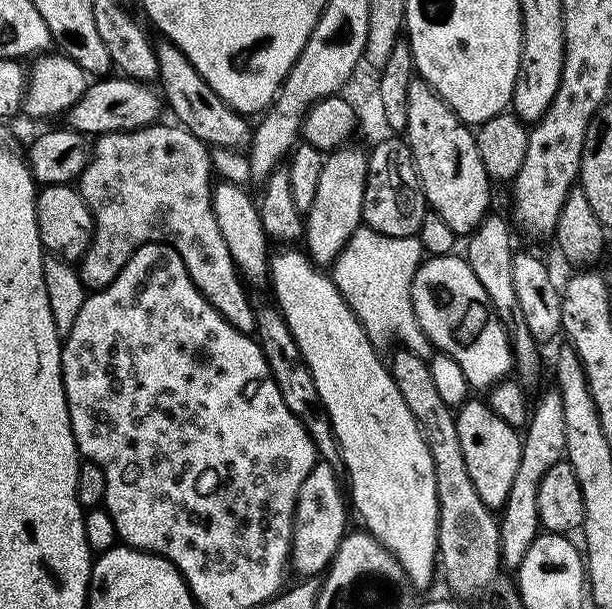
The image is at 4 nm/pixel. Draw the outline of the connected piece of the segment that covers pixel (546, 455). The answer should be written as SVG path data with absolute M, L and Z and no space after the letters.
M549 389L543 392L539 399L534 401L528 423L523 433L523 447L521 455L521 463L518 464L517 473L514 475L513 488L510 492L509 499L504 505L500 516L500 533L499 538L502 543L502 561L504 568L511 571L516 570L524 561L525 552L533 543L533 539L538 537L541 526L539 523L539 504L537 503L537 495L540 491L540 481L545 473L549 471L549 467L555 466L557 462L564 458L565 449L565 411L561 402L561 395L556 389Z

